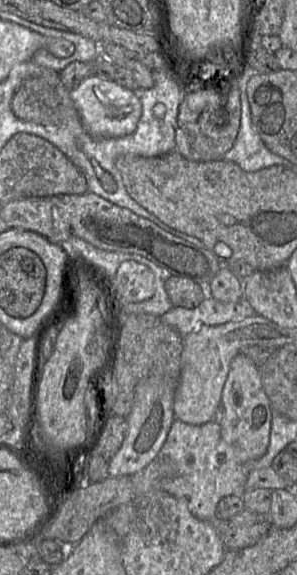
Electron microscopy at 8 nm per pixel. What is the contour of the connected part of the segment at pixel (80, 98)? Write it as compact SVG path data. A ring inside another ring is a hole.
M95 75L85 78L76 89L71 90L70 98L83 126L96 137L123 137L132 134L142 114L139 92L133 92L115 81L103 80Z

